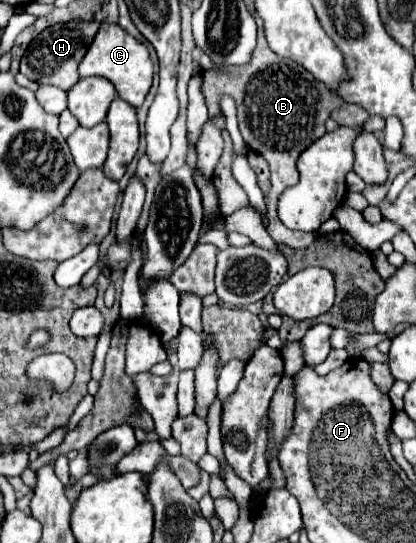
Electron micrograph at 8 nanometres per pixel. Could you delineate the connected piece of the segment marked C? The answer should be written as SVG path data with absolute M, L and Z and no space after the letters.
M102 24L90 50L86 52L86 58L78 66L78 74L82 78L84 76L102 76L102 78L110 80L122 100L126 100L134 108L140 108L152 86L154 66L148 56L148 48L142 42L132 38L118 24Z

